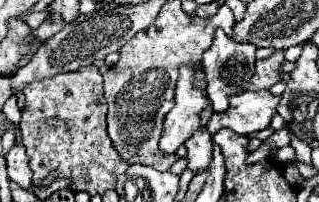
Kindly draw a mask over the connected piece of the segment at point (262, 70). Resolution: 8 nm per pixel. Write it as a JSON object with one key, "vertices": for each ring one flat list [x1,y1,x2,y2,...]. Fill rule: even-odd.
{"vertices":[[273,50,273,54,265,60,257,60,255,62,255,72,251,76,251,80,241,86,241,90,255,90,255,88,271,88,273,84,281,82,281,68,285,64,285,54,283,50]]}

